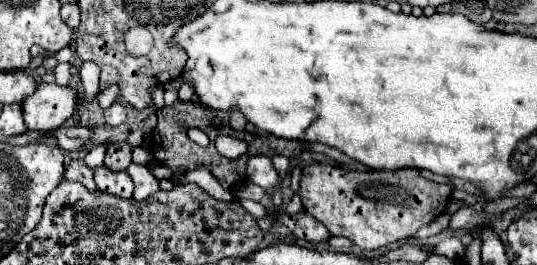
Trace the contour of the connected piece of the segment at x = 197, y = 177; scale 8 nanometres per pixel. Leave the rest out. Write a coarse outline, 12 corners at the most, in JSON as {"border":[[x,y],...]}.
{"border":[[206,168],[172,176],[172,184],[194,182],[212,198],[232,202],[228,190]]}

